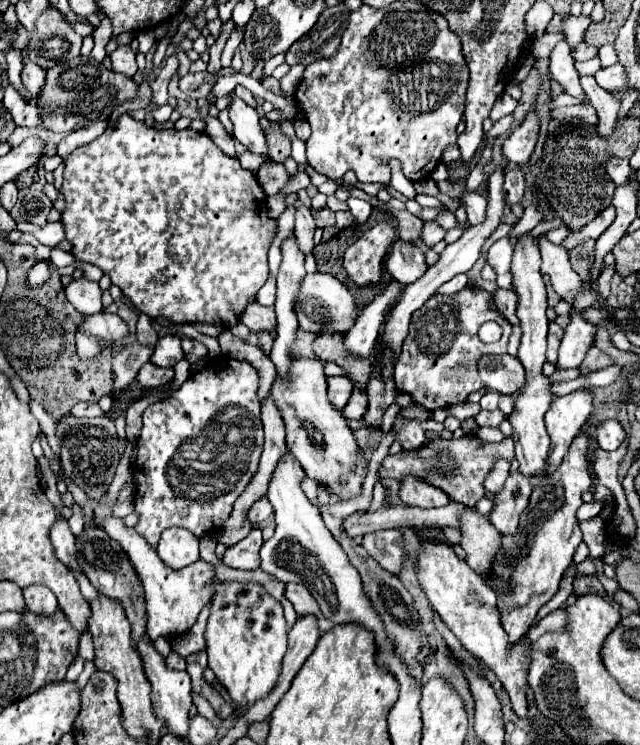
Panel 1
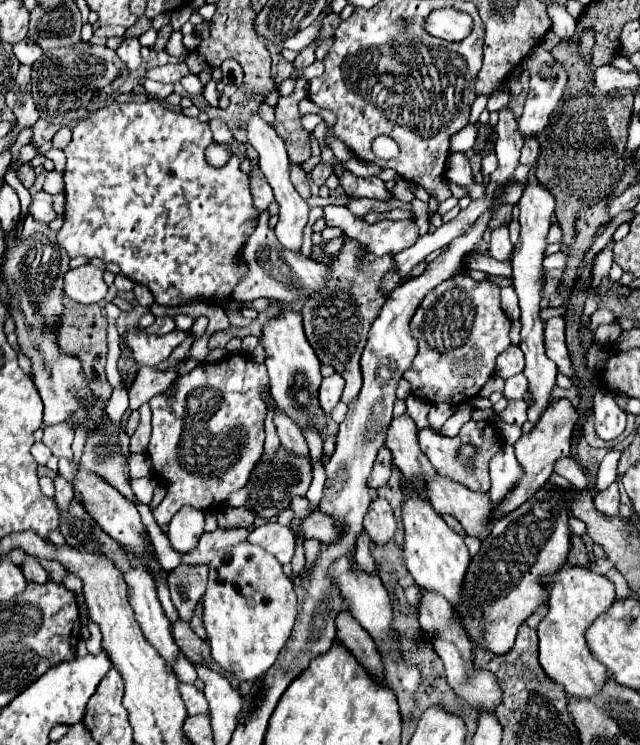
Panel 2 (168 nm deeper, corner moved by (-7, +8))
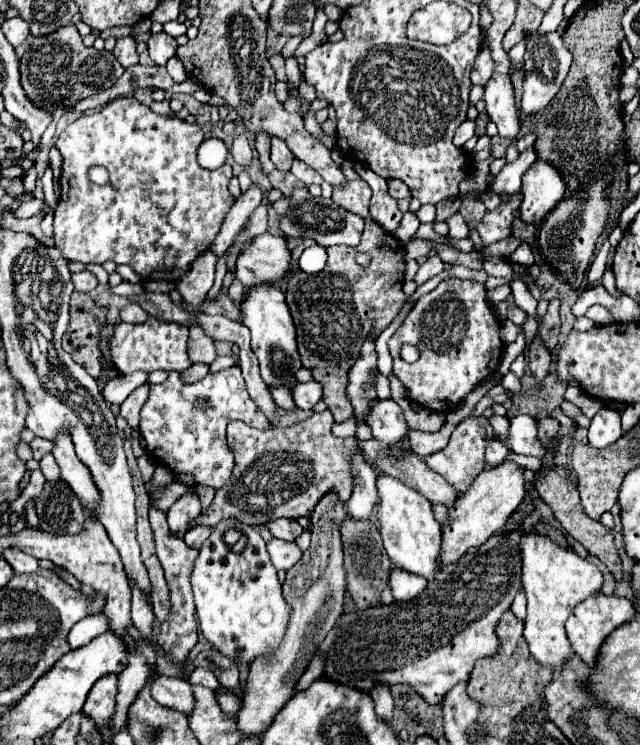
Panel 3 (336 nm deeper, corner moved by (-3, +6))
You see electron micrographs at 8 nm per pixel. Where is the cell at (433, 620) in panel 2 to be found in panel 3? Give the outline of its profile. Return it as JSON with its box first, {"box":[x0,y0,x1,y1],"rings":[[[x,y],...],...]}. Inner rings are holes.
{"box":[389,568,427,602],"rings":[[[393,568],[391,570],[391,578],[389,578],[393,596],[397,602],[409,602],[413,598],[417,598],[421,592],[425,592],[427,588],[427,580],[419,578],[415,574],[407,574],[405,570]]]}

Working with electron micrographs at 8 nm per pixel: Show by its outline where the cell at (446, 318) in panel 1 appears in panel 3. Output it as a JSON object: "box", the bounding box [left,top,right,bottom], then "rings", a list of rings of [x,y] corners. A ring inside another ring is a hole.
{"box":[389,278,503,414],"rings":[[[447,278],[435,290],[431,290],[429,294],[421,296],[415,302],[413,310],[409,312],[409,316],[405,318],[401,328],[389,340],[389,350],[393,356],[393,372],[407,388],[407,396],[413,402],[417,402],[429,410],[445,414],[445,412],[451,412],[453,408],[457,408],[475,386],[479,386],[481,382],[485,382],[487,378],[493,376],[493,372],[497,370],[499,358],[501,358],[503,342],[499,336],[499,320],[493,312],[491,302],[487,300],[485,288],[471,280]],[[405,344],[411,344],[419,350],[417,362],[409,364],[399,356],[401,346],[405,346]]]}

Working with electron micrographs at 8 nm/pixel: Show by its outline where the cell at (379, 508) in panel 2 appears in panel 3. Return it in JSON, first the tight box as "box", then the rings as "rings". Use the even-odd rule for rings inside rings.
{"box":[347,458,379,520],"rings":[[[365,458],[353,460],[353,474],[355,474],[355,490],[351,498],[347,500],[349,514],[355,520],[369,520],[377,508],[379,492],[377,492],[377,472],[371,464],[365,462]]]}

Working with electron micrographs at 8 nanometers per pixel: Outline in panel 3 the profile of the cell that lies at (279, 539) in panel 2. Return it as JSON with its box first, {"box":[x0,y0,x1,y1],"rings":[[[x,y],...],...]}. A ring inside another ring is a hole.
{"box":[267,538,301,570],"rings":[[[273,538],[271,542],[267,542],[267,550],[277,570],[289,570],[301,558],[301,550],[297,548],[295,542],[283,542],[279,538]]]}

